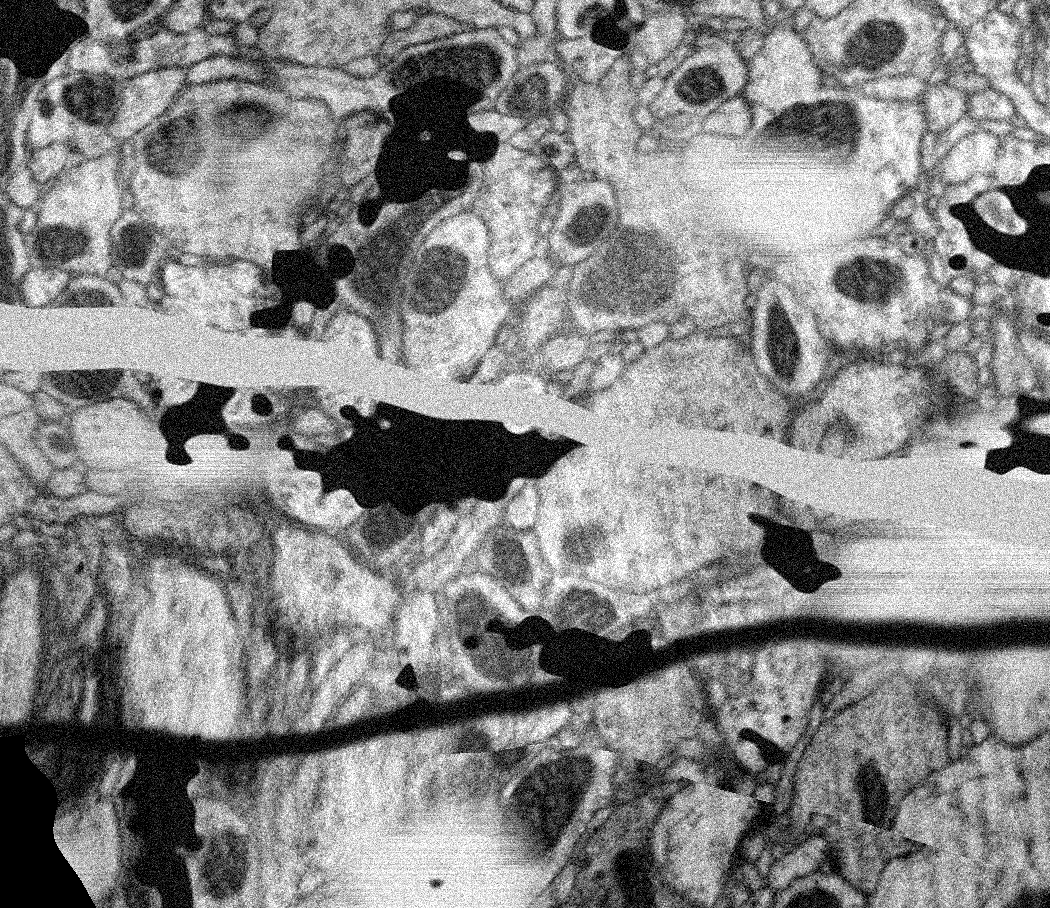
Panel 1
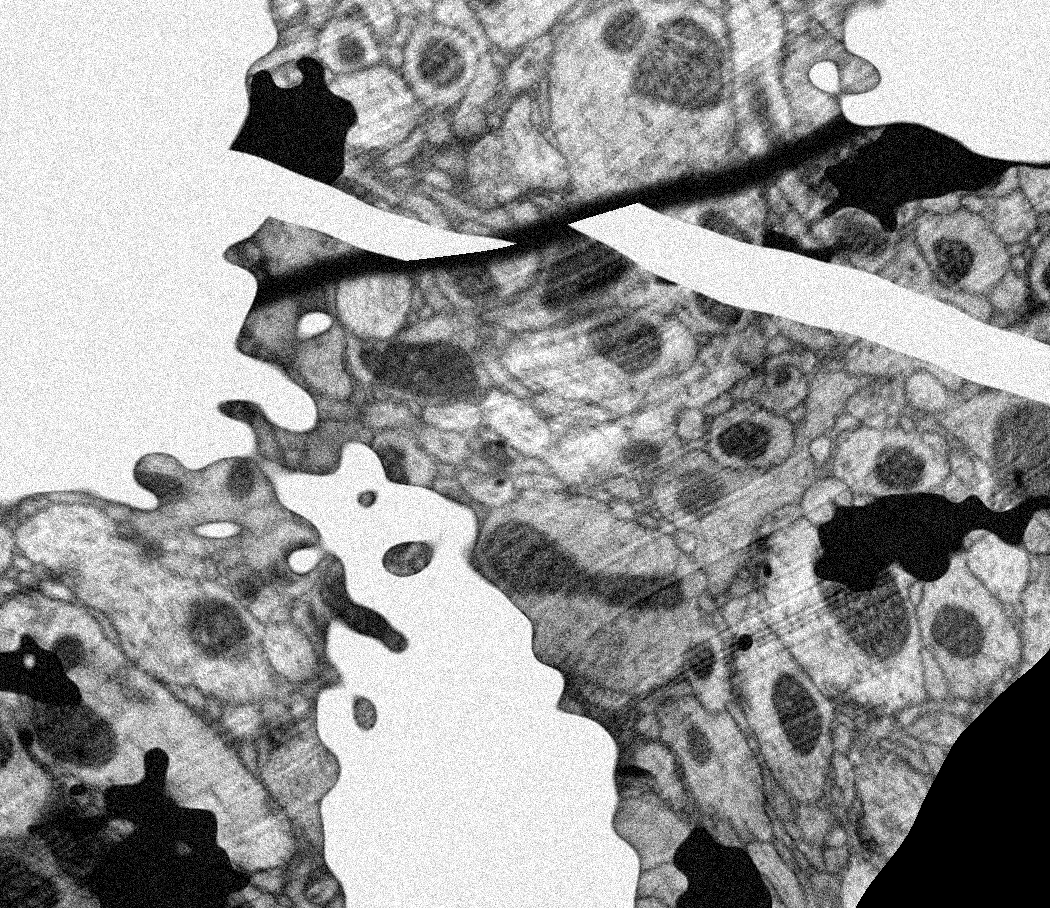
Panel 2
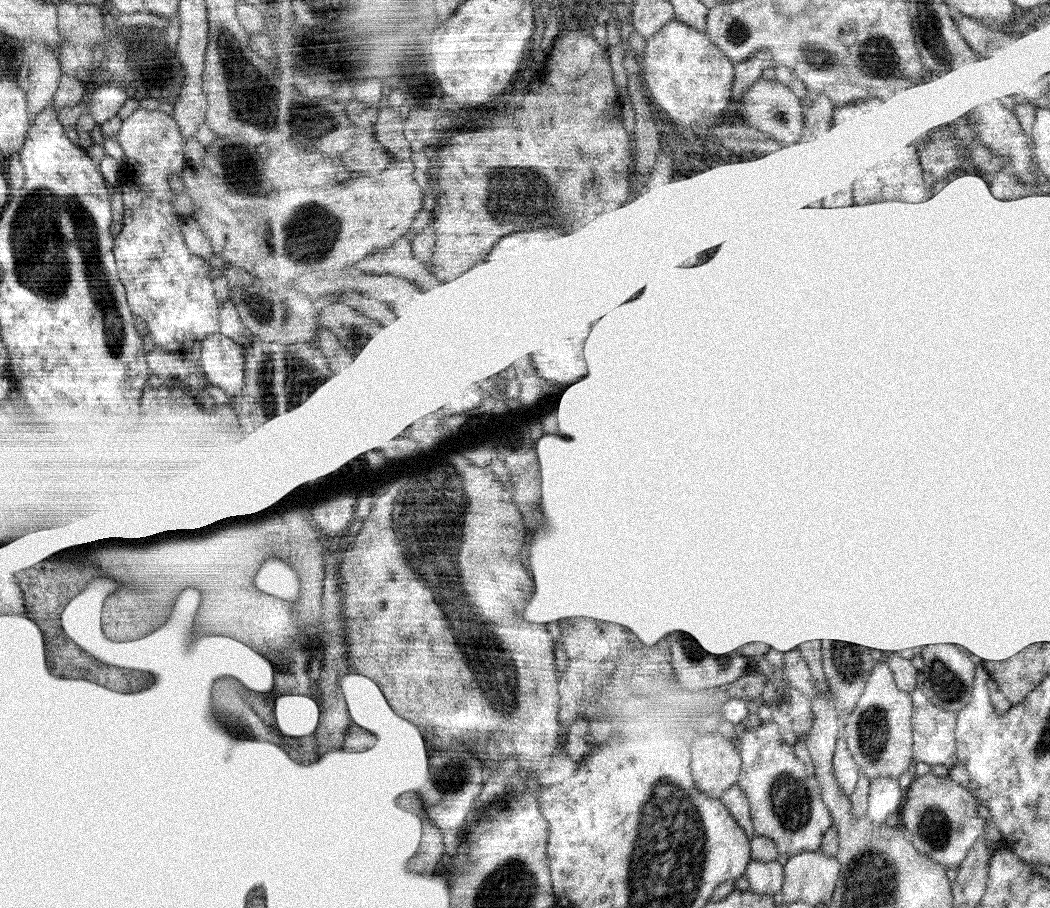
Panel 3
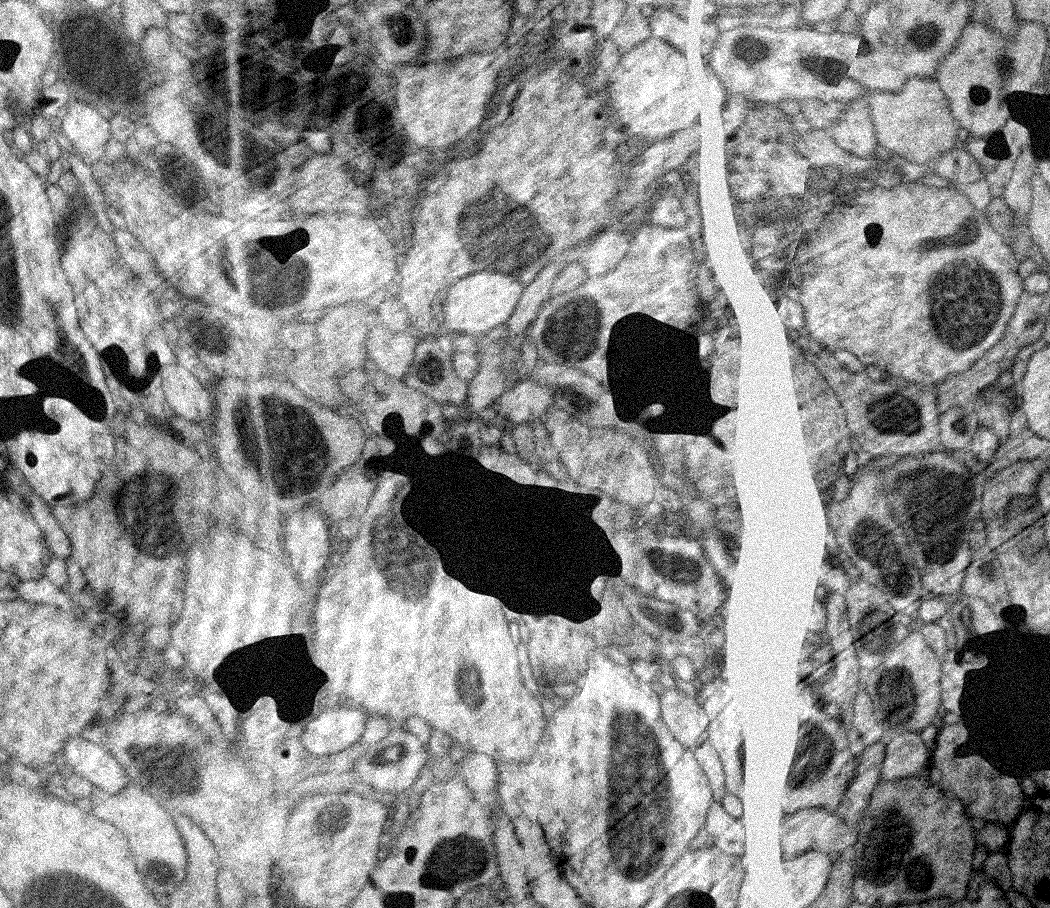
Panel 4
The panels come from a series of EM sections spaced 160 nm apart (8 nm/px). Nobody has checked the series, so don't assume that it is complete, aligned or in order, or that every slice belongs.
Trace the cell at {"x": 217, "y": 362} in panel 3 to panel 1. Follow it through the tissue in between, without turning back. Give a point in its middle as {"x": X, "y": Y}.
{"x": 535, "y": 722}

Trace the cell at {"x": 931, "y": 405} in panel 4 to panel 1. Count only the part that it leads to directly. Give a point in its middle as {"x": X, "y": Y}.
{"x": 368, "y": 141}

